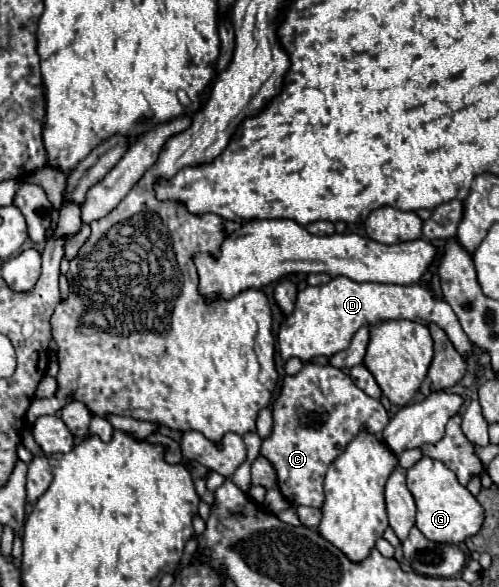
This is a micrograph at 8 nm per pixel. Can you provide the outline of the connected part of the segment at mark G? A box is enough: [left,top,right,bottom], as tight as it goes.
[407,458,483,546]

